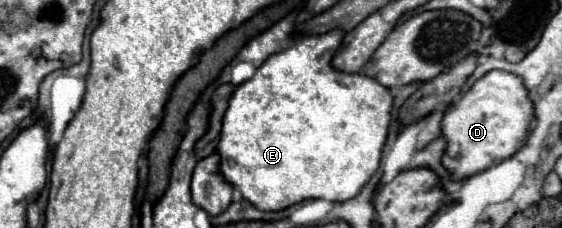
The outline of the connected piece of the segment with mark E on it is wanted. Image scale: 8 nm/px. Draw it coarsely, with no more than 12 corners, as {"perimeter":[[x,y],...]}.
{"perimeter":[[342,31],[270,55],[222,119],[260,211],[348,201],[392,95],[334,71]]}

